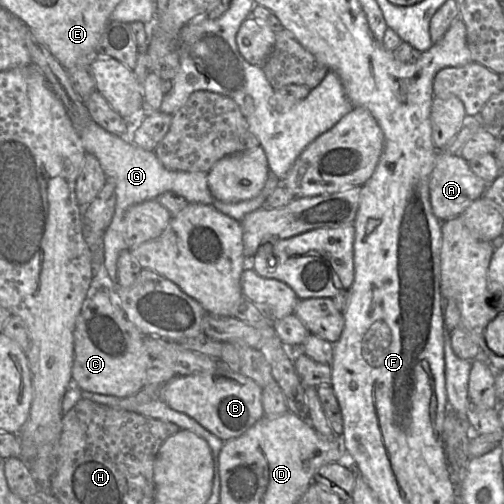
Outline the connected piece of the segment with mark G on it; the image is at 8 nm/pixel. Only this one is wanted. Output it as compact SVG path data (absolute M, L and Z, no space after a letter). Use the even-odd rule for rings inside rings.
M87 117L85 125L78 129L74 126L81 143L87 153L94 155L106 178L113 179L115 182L116 204L110 224L103 234L104 242L104 267L108 277L113 283L117 281L117 261L120 253L128 249L124 233L124 215L126 210L137 203L146 200L156 199L161 193L173 191L183 196L188 203L200 203L211 205L221 213L241 222L246 214L265 206L267 197L273 190L280 185L280 180L269 169L268 177L262 191L255 198L226 203L216 199L210 192L207 183L206 172L183 172L166 169L154 151L145 150L133 144L129 138L122 138L112 134L99 126L91 117Z

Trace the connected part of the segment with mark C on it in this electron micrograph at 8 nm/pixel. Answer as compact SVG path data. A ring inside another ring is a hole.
M100 288L89 295L85 300L78 316L74 331L74 362L72 367L72 380L83 390L102 395L127 398L137 394L146 385L147 370L152 361L144 343L144 335L126 317L119 306L117 294L105 288Z

